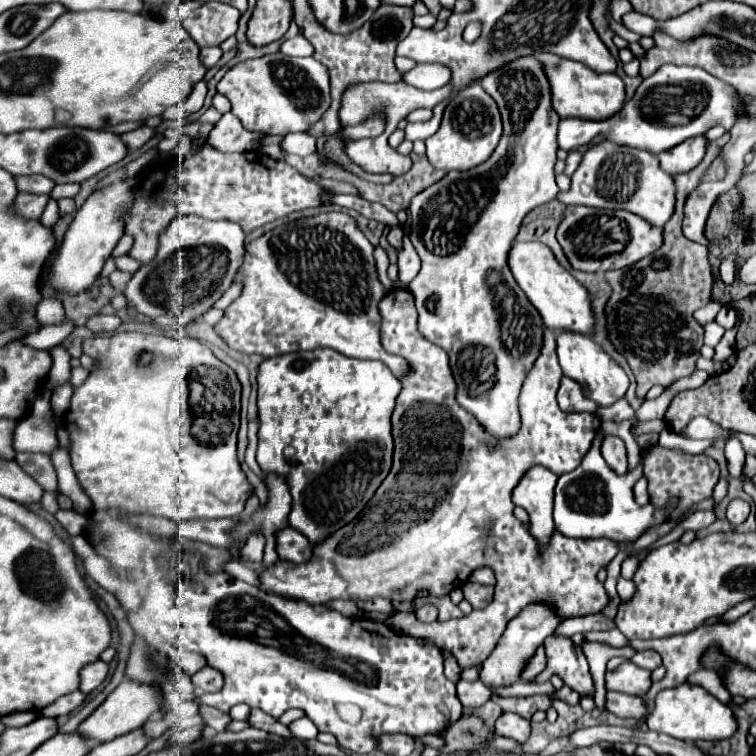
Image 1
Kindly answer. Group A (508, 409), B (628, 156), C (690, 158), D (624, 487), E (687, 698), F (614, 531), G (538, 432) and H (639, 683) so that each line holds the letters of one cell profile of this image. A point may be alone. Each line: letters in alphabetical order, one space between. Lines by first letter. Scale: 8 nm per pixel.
A
B
C
D F
E
G
H

